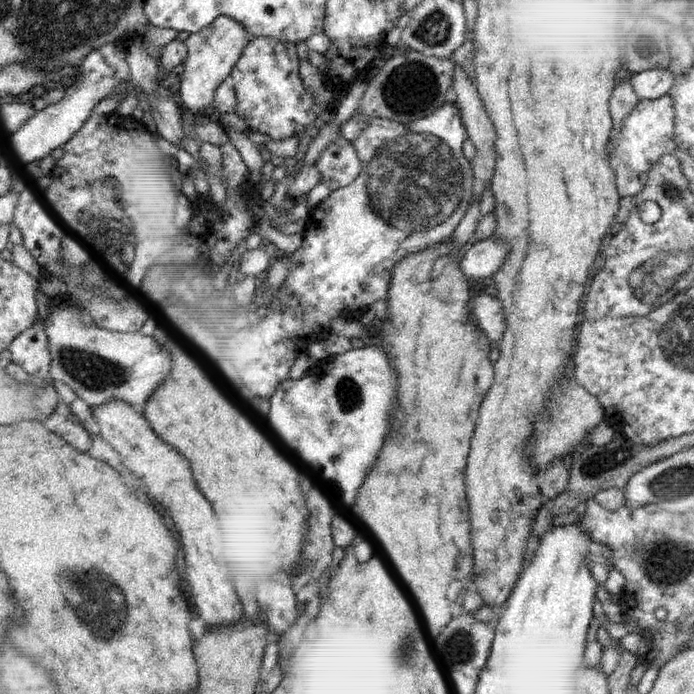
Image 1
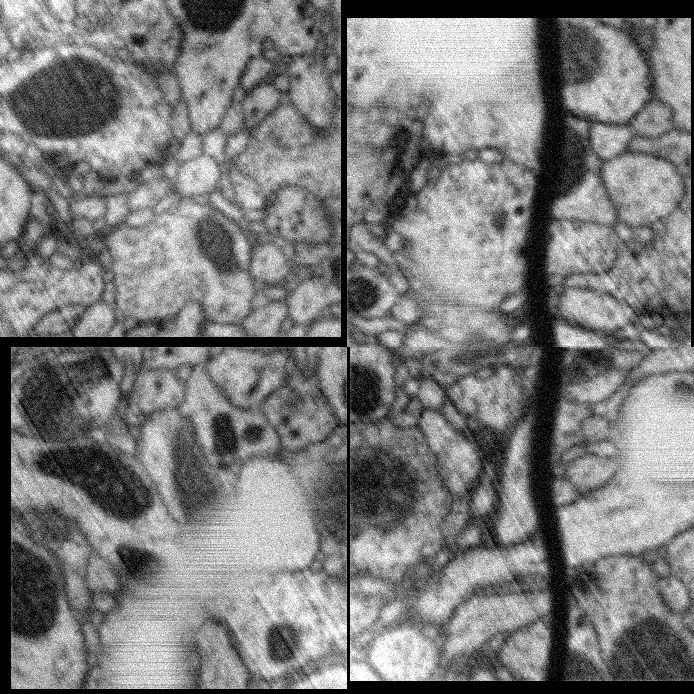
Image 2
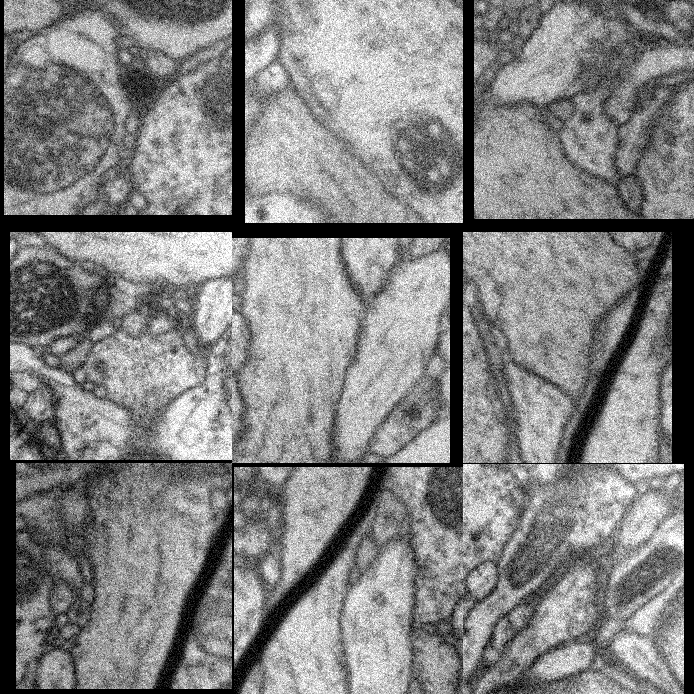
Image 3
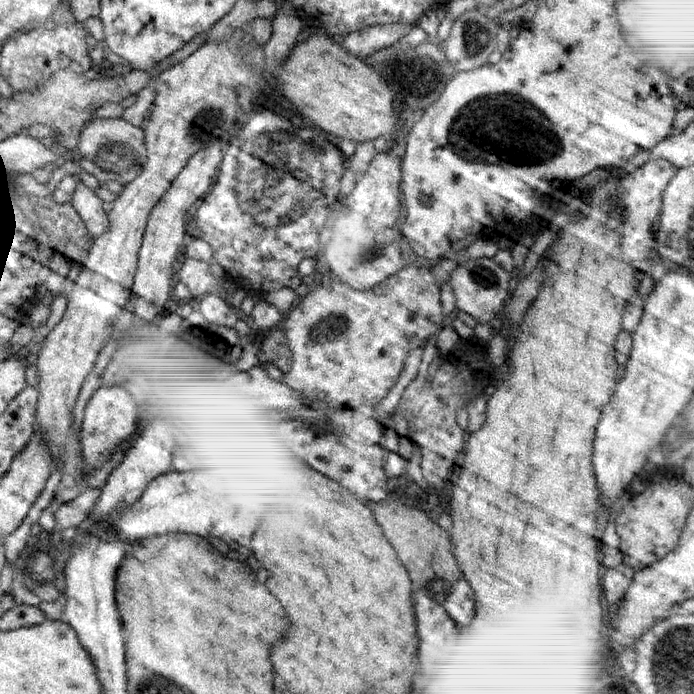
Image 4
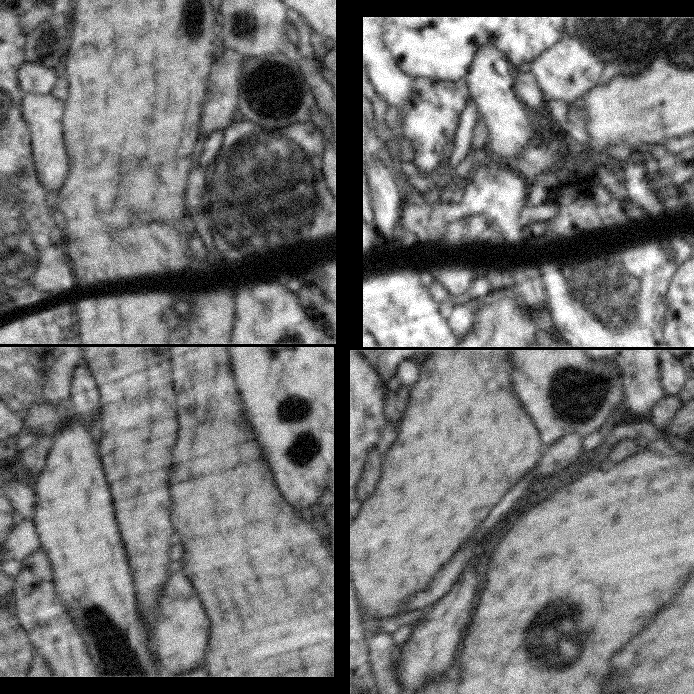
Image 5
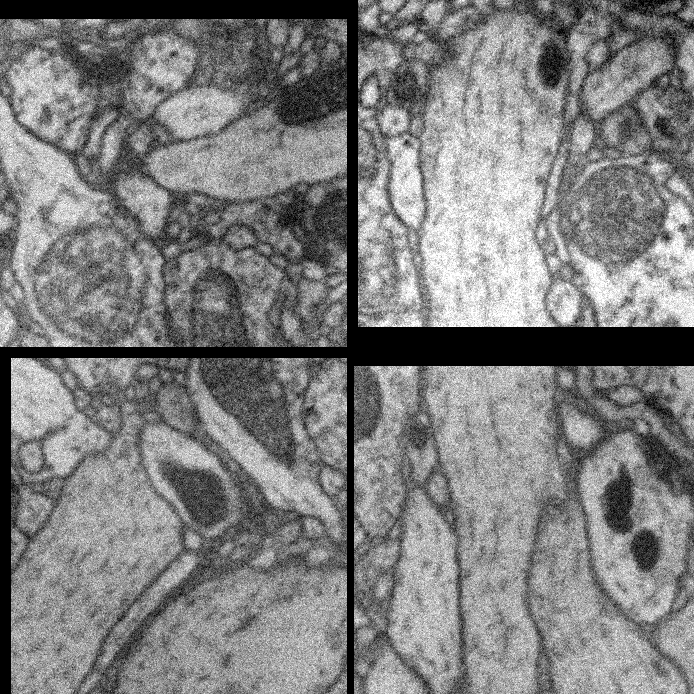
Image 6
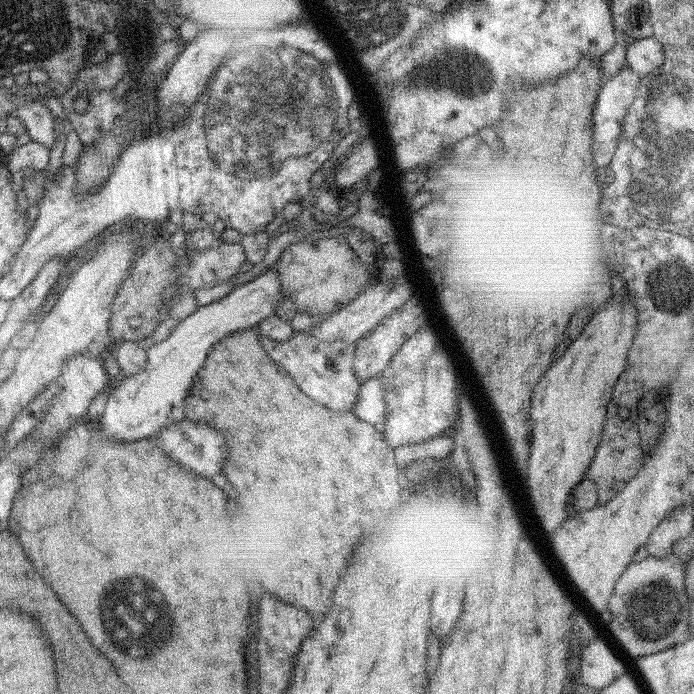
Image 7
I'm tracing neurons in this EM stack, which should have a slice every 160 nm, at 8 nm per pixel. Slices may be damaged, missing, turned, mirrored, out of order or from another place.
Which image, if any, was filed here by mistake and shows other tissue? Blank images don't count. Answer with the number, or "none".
2

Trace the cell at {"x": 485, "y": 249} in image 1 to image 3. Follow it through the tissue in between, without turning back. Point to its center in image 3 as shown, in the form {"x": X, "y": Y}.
{"x": 57, "y": 675}

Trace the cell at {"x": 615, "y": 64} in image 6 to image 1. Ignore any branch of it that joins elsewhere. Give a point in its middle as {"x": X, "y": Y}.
{"x": 479, "y": 128}

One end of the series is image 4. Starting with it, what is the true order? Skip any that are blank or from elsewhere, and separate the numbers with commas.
4, 7, 3, 6, 5, 1

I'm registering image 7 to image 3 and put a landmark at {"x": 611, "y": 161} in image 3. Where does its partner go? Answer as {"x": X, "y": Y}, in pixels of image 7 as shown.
{"x": 342, "y": 379}

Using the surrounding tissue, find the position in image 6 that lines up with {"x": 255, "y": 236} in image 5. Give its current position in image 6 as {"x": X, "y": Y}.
{"x": 603, "y": 250}

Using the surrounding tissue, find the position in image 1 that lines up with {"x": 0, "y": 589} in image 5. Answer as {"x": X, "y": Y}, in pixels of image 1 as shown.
{"x": 634, "y": 646}

